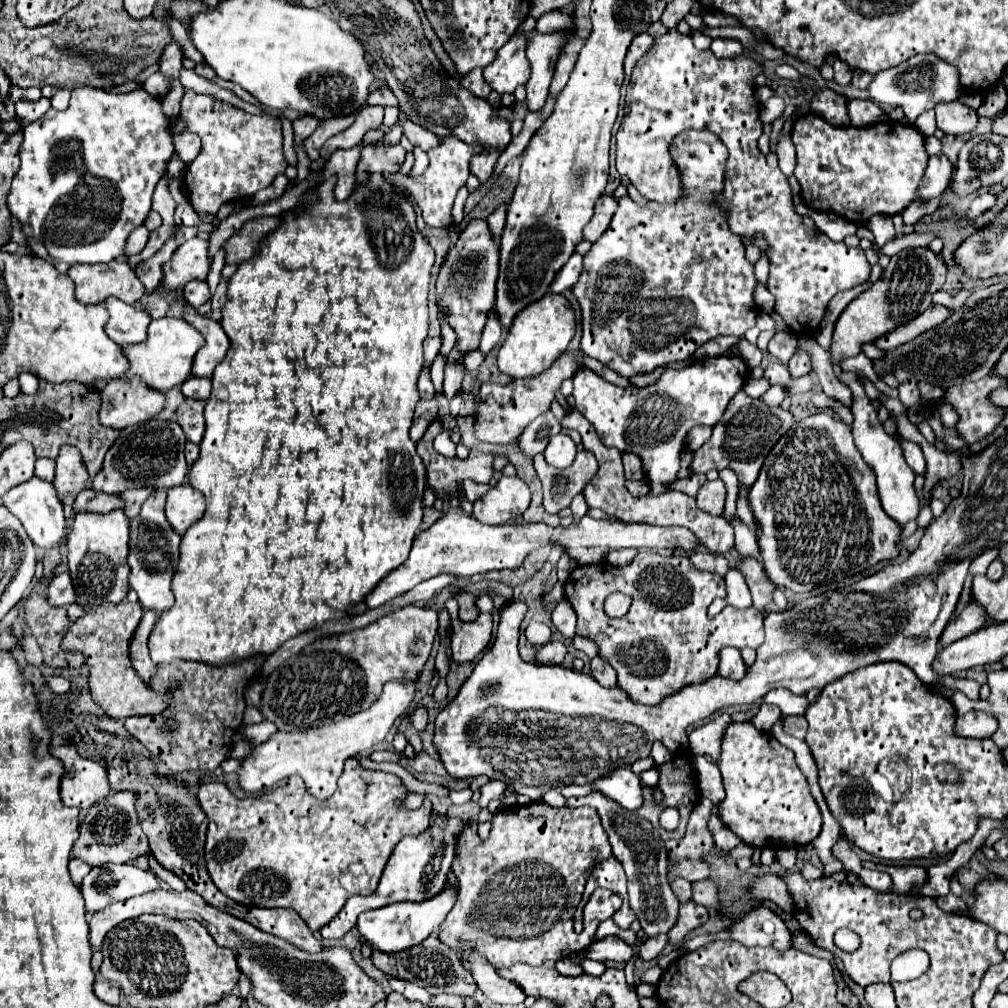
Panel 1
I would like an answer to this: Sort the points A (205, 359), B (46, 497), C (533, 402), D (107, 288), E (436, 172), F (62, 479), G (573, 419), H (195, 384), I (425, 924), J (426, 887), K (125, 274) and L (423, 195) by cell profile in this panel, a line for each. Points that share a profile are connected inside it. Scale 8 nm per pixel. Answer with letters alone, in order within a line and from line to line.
A
B
C
D K
E L
F
G
H
I
J

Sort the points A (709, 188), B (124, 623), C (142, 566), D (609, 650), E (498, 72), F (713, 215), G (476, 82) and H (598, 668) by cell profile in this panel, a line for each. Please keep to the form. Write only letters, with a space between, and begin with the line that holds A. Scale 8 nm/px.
A F
B
C
D
E
G
H

